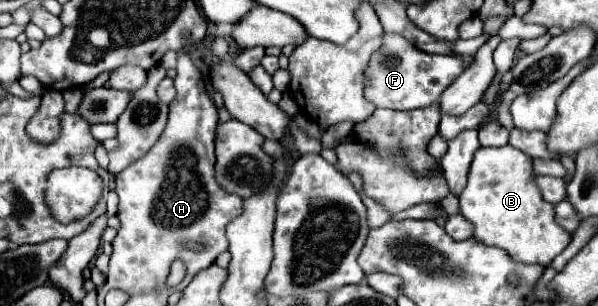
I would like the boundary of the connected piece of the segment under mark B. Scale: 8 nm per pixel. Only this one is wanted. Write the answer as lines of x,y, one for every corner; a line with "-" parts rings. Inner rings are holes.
511,144
501,148
479,148
469,170
469,182
459,196
461,214
475,226
475,238
487,246
501,248
511,260
549,266
571,242
571,234
555,222
555,206
545,202
535,184
533,160

